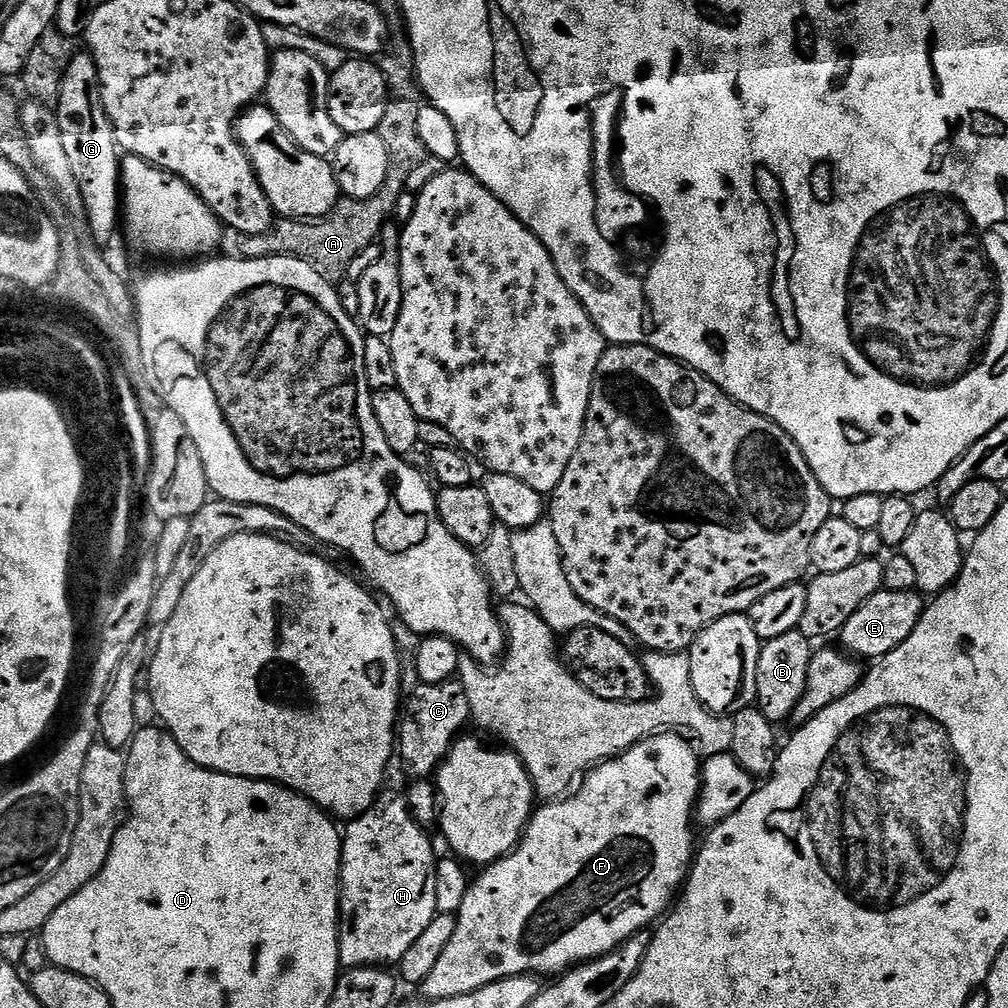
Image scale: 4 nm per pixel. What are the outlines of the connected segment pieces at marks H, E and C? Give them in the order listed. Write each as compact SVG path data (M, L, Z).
M385 791L377 796L372 807L364 811L361 816L356 817L347 825L342 839L342 858L340 859L340 967L347 970L350 968L362 968L365 966L396 966L399 965L402 954L414 946L414 942L430 926L430 922L438 914L434 902L434 878L436 877L436 861L438 853L432 849L432 840L425 829L420 828L418 822L412 816L408 808L408 801L403 795L395 796L394 793Z
M882 590L865 602L861 609L846 622L846 626L838 633L843 651L856 658L865 656L868 662L879 661L881 656L894 652L898 646L906 642L920 626L922 617L926 612L926 600L919 591L889 592Z
M457 678L438 682L437 684L417 683L416 689L412 692L412 697L407 697L406 712L407 715L399 721L398 724L398 760L404 763L404 768L409 772L412 778L428 778L433 775L438 767L447 758L448 752L453 744L464 731L464 723L469 723L472 711L470 710L470 701L466 699L466 690L462 682Z

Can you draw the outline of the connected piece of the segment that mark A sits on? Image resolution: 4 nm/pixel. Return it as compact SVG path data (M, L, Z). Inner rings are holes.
M407 39L395 40L391 41L390 47L378 60L388 87L386 118L382 118L378 129L386 142L386 151L390 154L390 170L386 174L382 190L378 190L378 194L374 194L369 200L341 199L336 209L320 220L281 219L271 230L260 236L244 237L240 232L225 231L222 236L223 251L228 251L225 253L235 253L232 251L237 248L240 251L237 253L246 260L293 256L314 266L314 270L318 270L318 274L322 274L322 278L326 278L331 284L339 285L347 277L351 264L361 259L363 252L375 240L377 243L386 225L395 217L398 200L408 191L406 178L410 178L410 170L414 170L414 166L429 157L426 146L422 146L422 138L418 138L418 114L422 107L422 93L420 80L416 76L412 46Z

